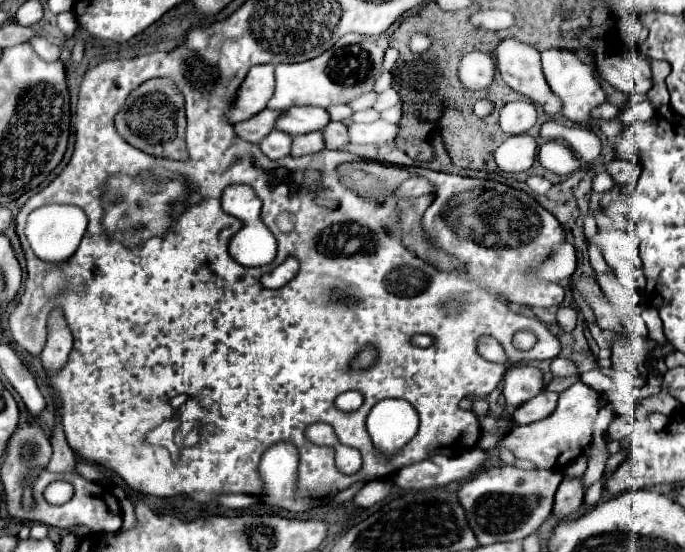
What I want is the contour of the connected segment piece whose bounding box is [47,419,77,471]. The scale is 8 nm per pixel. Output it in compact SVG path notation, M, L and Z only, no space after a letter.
M57 419L57 423L55 423L51 443L53 443L53 457L51 457L49 465L47 465L47 469L49 471L73 471L77 455L73 453L73 449L69 447L69 443L67 443L67 439L63 435L61 419Z

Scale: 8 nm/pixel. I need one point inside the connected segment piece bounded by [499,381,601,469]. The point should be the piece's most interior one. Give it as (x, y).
(554, 441)

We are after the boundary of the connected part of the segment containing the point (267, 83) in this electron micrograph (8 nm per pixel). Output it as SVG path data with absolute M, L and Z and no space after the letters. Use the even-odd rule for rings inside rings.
M255 65L241 83L235 95L235 103L231 103L227 111L227 121L239 123L263 111L273 95L273 89L275 89L273 65Z

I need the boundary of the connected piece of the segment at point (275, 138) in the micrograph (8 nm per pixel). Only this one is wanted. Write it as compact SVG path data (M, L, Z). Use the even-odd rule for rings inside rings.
M275 129L267 139L263 139L263 143L259 143L259 147L269 159L281 159L291 151L291 135Z

